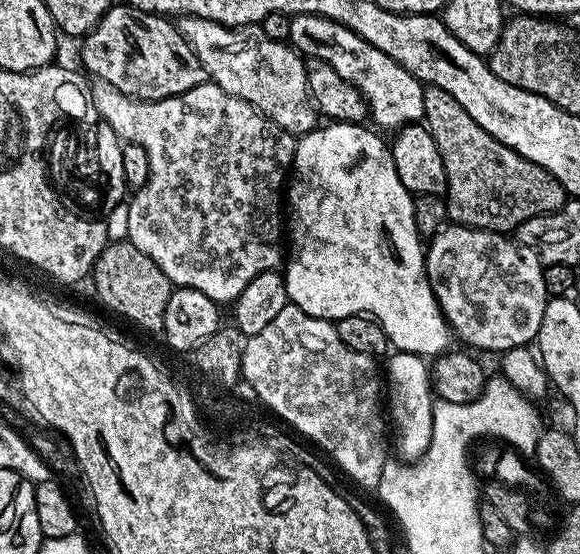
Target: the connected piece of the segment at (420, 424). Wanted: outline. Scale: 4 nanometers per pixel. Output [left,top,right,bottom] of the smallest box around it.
[384,353,435,461]

